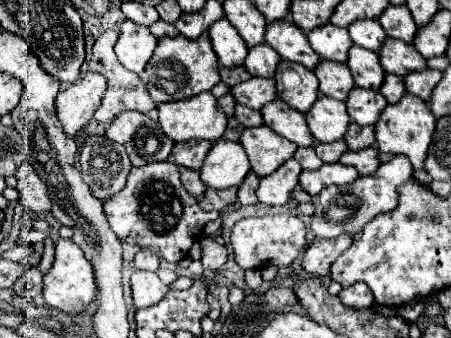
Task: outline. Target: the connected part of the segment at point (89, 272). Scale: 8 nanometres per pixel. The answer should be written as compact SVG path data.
M58 240L56 242L54 266L50 268L48 274L44 274L44 300L52 308L56 308L56 310L60 310L60 312L74 318L94 298L96 298L96 282L94 282L92 264L86 260L86 256L84 256L84 252L80 250L78 244L74 244L72 240Z

